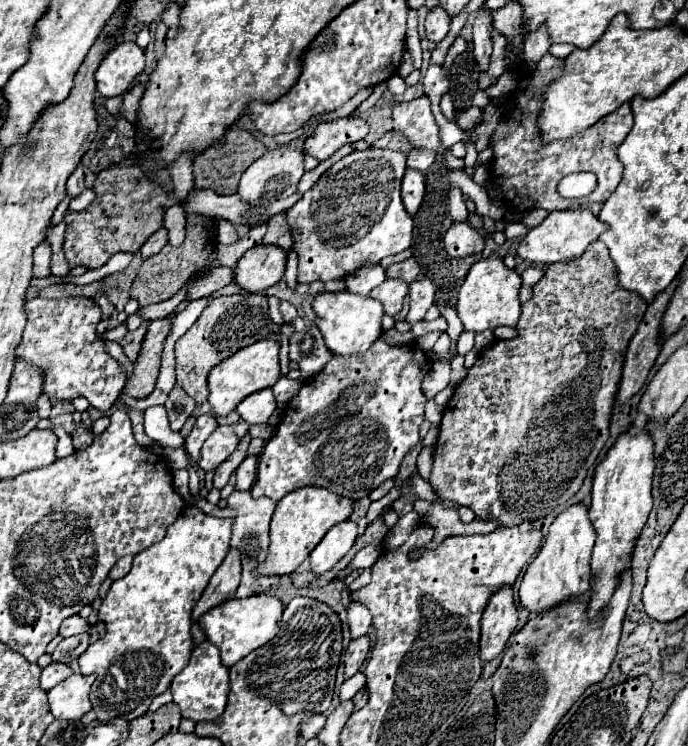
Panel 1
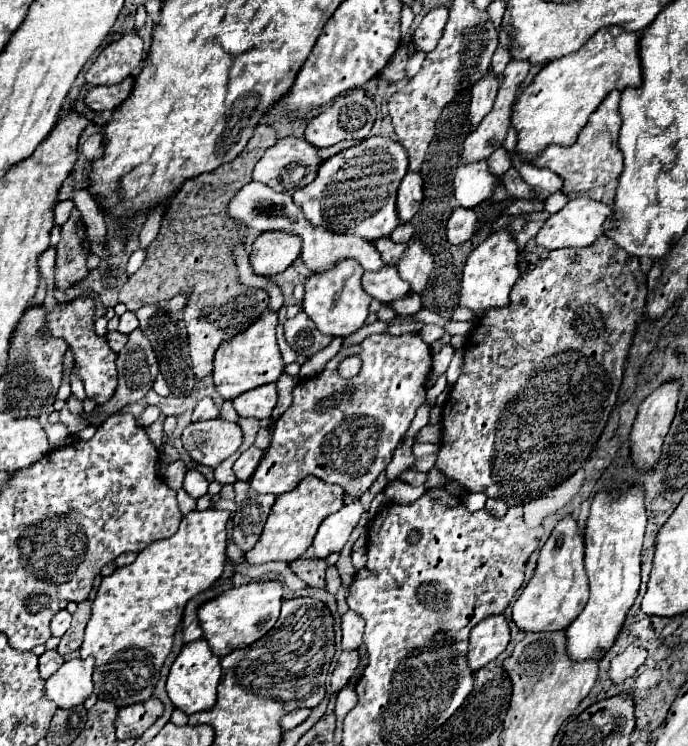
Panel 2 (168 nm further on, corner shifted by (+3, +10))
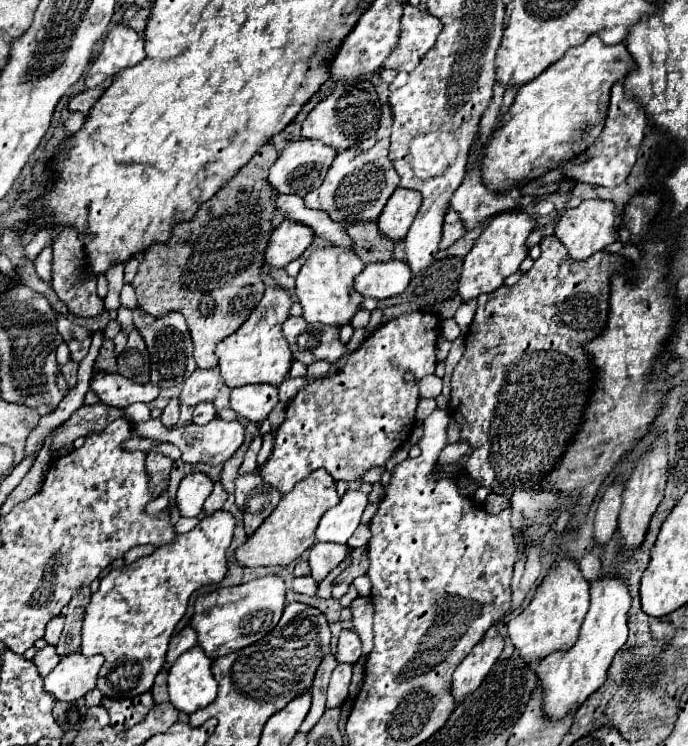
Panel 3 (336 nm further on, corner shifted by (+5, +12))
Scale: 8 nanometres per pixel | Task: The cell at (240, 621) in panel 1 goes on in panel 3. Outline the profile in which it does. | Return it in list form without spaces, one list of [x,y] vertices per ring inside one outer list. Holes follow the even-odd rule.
[[[264,576],[238,584],[232,588],[220,588],[210,594],[202,594],[194,602],[194,616],[190,626],[196,628],[198,644],[208,658],[216,660],[240,648],[246,648],[262,640],[268,632],[274,630],[282,612],[286,608],[286,586],[280,576]]]

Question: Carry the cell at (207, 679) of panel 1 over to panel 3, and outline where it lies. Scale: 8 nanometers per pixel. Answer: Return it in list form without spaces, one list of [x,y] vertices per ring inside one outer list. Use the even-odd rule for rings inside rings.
[[[200,646],[184,652],[168,672],[170,702],[186,712],[194,714],[206,708],[216,698],[216,680],[210,670],[210,658]]]

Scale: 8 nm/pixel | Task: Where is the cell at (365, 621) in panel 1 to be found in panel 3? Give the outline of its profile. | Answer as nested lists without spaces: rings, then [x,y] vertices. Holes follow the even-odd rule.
[[[342,630],[340,640],[338,640],[338,650],[336,658],[342,664],[354,664],[360,658],[360,638],[352,630]]]

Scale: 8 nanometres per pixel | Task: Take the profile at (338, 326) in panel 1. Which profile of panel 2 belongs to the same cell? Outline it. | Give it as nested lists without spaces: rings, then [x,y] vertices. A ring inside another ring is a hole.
[[[342,260],[334,268],[322,272],[322,274],[314,272],[306,280],[306,284],[304,284],[306,294],[304,294],[302,308],[322,334],[348,338],[350,334],[354,334],[356,330],[360,330],[364,326],[364,322],[370,314],[372,296],[366,294],[362,288],[362,282],[360,282],[362,274],[364,274],[364,270],[356,262]]]

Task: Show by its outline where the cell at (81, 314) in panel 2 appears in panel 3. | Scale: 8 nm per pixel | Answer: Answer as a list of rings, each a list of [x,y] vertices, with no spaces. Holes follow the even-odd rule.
[[[108,374],[108,376],[94,376],[90,382],[90,390],[94,390],[100,400],[114,408],[126,408],[134,402],[152,402],[158,398],[160,388],[154,384],[142,384],[134,380],[126,380],[120,374]]]

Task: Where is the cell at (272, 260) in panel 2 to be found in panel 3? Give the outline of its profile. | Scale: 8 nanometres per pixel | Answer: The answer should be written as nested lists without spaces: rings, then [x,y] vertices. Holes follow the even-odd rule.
[[[284,220],[272,234],[268,248],[266,248],[266,266],[270,268],[284,268],[292,260],[300,258],[304,250],[312,244],[314,232],[312,228]]]

